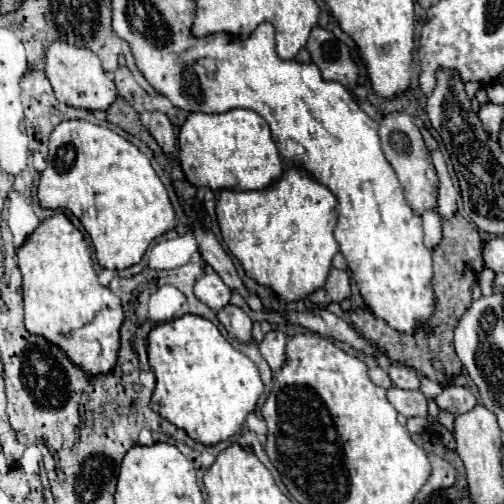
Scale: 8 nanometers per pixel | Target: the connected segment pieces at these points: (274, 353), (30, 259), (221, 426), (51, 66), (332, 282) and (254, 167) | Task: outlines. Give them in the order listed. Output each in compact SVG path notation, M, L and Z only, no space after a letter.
M270 330L264 336L264 340L258 344L258 348L274 372L278 372L280 366L284 366L286 362L286 334L284 332Z
M64 214L40 222L18 250L18 266L24 278L26 330L56 344L90 378L110 374L118 362L124 310L120 298L100 286L82 232Z
M186 314L156 326L148 336L148 358L156 376L156 390L150 400L154 412L204 446L242 434L264 384L256 364L238 352L210 320Z
M52 42L46 48L46 78L60 102L84 110L106 110L118 96L114 82L102 70L100 58L86 48L76 48L66 42Z
M332 268L322 290L316 290L310 296L310 302L316 306L328 306L330 302L342 302L350 298L350 276L346 270Z
M230 110L224 114L190 114L180 128L180 166L186 180L196 188L220 190L264 190L282 178L284 164L262 116L252 110Z

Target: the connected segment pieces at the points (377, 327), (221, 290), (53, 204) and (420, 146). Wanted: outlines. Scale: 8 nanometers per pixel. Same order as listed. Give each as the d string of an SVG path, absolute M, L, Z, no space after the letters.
M460 214L442 220L442 240L438 246L434 246L432 256L434 256L434 294L438 298L438 304L436 304L436 314L430 320L430 328L432 328L430 334L424 334L422 330L418 330L416 334L400 334L394 328L390 328L386 322L374 318L370 310L350 310L348 320L362 336L378 344L392 362L414 368L420 376L426 376L438 382L442 388L448 388L450 378L460 376L464 370L462 362L454 352L454 342L452 342L454 328L462 318L464 310L470 306L472 286L478 282L484 270L482 240L478 230Z
M206 270L206 274L196 282L194 294L212 310L220 310L230 302L232 292L214 270Z
M66 120L62 124L58 124L54 128L54 132L50 134L50 152L46 156L46 170L42 172L42 178L40 178L40 184L38 184L38 202L42 208L52 208L52 210L68 210L72 212L84 226L84 230L90 234L90 240L92 246L94 246L94 252L96 252L96 260L102 268L108 268L108 270L124 270L132 264L138 264L146 252L146 248L150 246L152 240L156 240L158 236L174 230L174 210L172 210L172 204L168 200L168 194L166 194L166 188L164 184L160 182L160 178L156 176L148 156L144 152L140 152L132 142L128 142L126 138L118 136L114 130L110 128L104 128L104 126L96 126L92 122L86 122L86 120Z
M392 112L386 114L380 120L380 140L382 140L382 152L386 160L392 164L392 168L398 174L400 184L404 186L406 200L412 206L414 212L422 214L428 208L436 208L436 196L438 196L438 176L432 166L432 156L424 146L422 134L414 124L414 118L406 112Z

